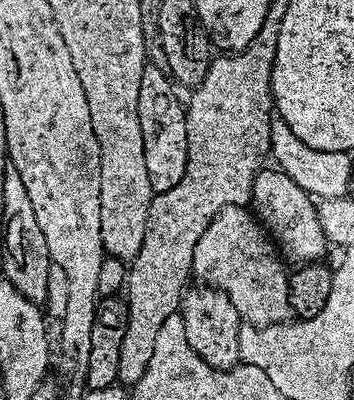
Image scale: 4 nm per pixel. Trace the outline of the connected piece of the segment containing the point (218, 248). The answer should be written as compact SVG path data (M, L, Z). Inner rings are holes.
M241 206L225 208L217 213L217 217L203 230L203 238L195 246L193 255L192 275L197 276L202 285L218 288L219 291L235 306L239 316L246 325L268 326L270 324L285 324L290 319L289 307L289 276L281 265L282 257L275 251L275 244L267 235L266 229L259 223L258 217L252 211Z

